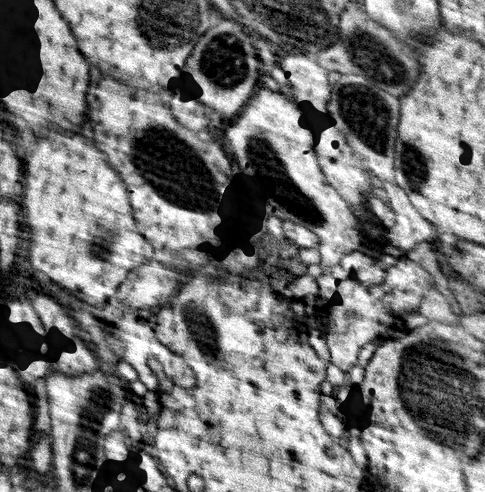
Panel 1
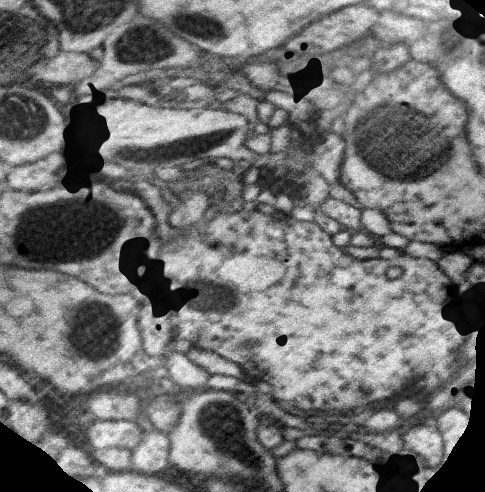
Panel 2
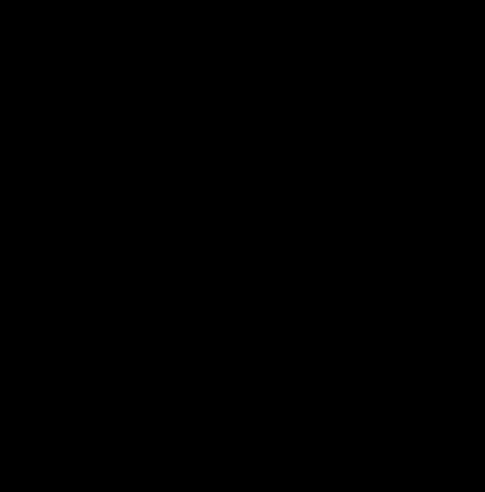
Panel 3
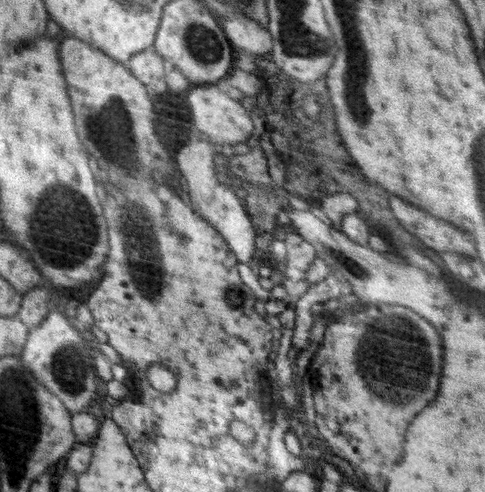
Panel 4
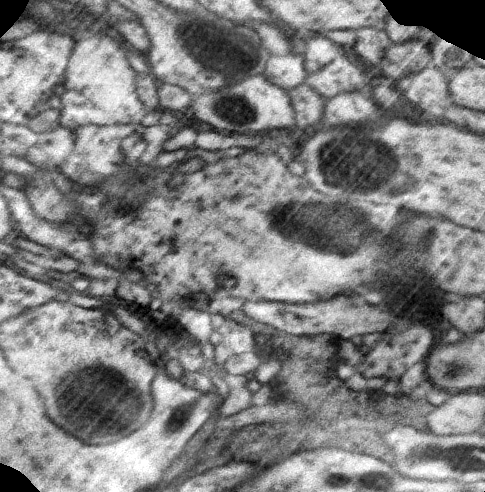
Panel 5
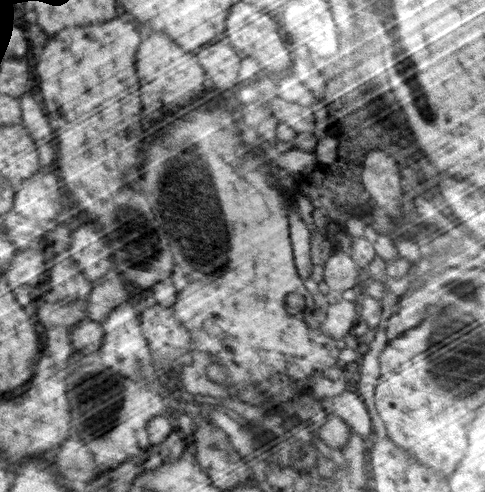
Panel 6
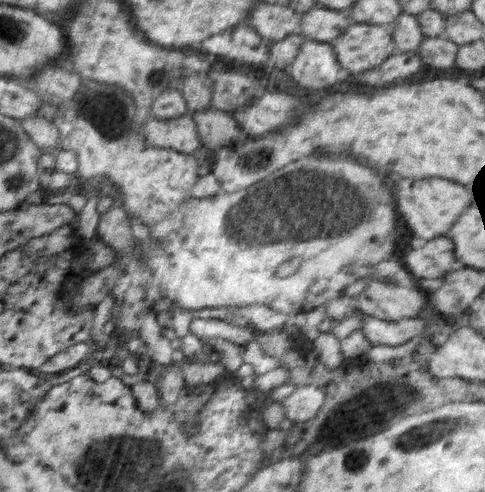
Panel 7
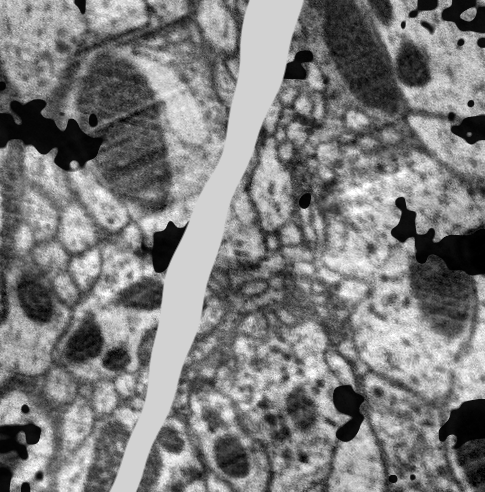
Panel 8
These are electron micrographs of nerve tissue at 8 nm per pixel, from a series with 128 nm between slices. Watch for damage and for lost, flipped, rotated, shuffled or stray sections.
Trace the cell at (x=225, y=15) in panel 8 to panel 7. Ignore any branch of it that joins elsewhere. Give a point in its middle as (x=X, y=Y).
(x=387, y=302)

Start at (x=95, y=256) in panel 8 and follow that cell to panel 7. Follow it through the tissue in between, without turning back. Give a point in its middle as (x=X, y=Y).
(x=179, y=134)

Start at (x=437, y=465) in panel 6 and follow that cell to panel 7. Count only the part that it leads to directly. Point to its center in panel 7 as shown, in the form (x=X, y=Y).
(x=94, y=434)

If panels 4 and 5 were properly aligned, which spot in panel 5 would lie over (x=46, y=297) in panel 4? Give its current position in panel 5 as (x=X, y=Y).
(x=301, y=113)

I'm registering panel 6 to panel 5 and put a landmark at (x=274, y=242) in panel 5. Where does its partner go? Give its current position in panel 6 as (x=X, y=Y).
(x=238, y=278)

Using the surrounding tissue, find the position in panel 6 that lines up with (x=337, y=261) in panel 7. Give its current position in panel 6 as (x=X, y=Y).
(x=234, y=147)

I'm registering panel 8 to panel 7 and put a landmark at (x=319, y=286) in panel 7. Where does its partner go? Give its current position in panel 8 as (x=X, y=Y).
(x=208, y=120)

